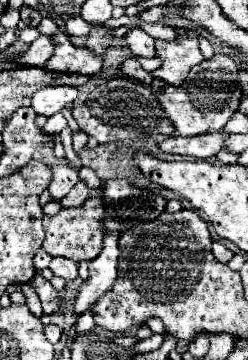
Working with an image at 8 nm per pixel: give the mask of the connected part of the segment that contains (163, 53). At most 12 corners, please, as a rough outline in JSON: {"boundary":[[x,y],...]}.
{"boundary":[[198,39],[156,41],[152,75],[182,83],[204,59]]}

